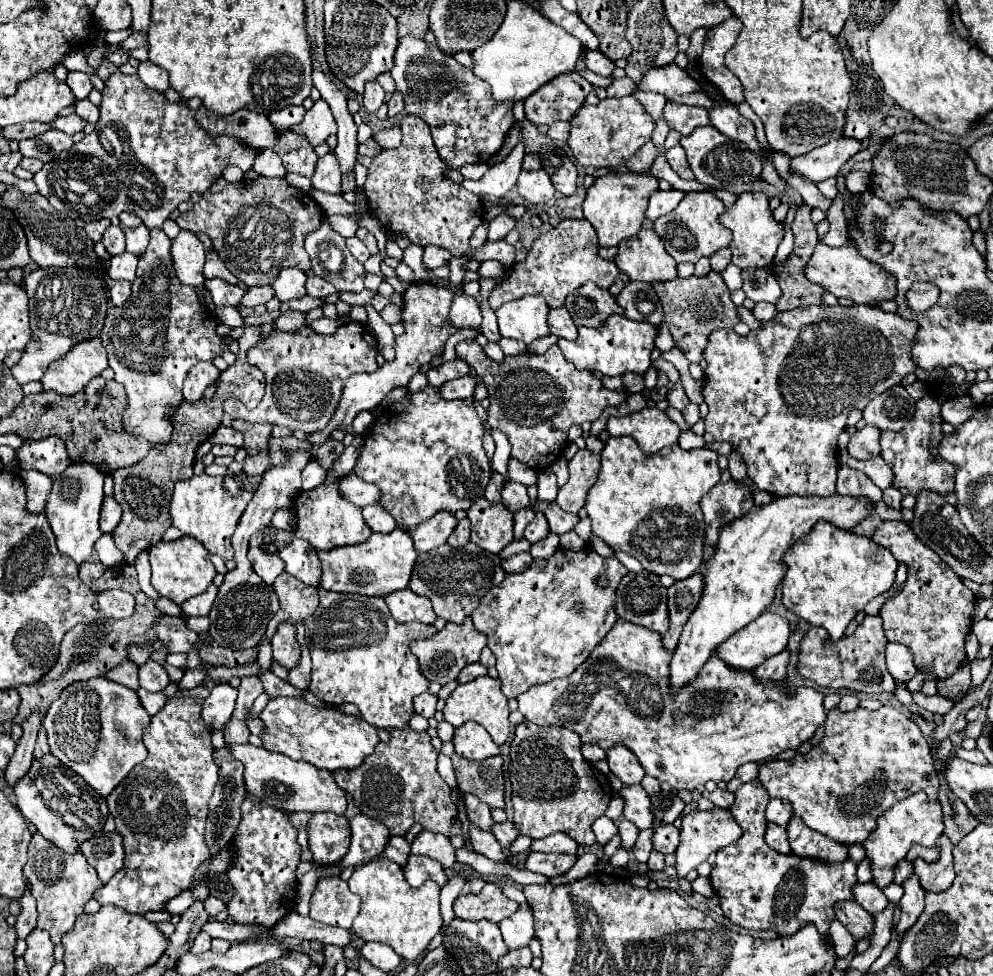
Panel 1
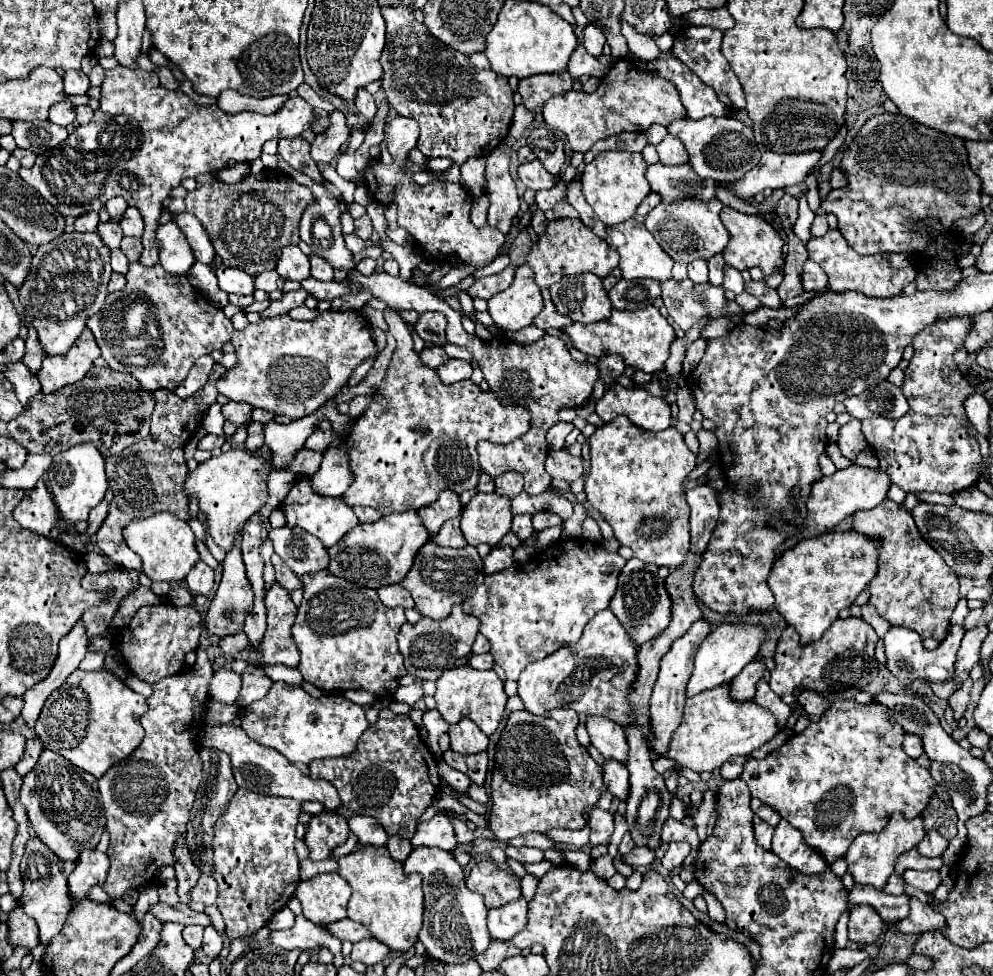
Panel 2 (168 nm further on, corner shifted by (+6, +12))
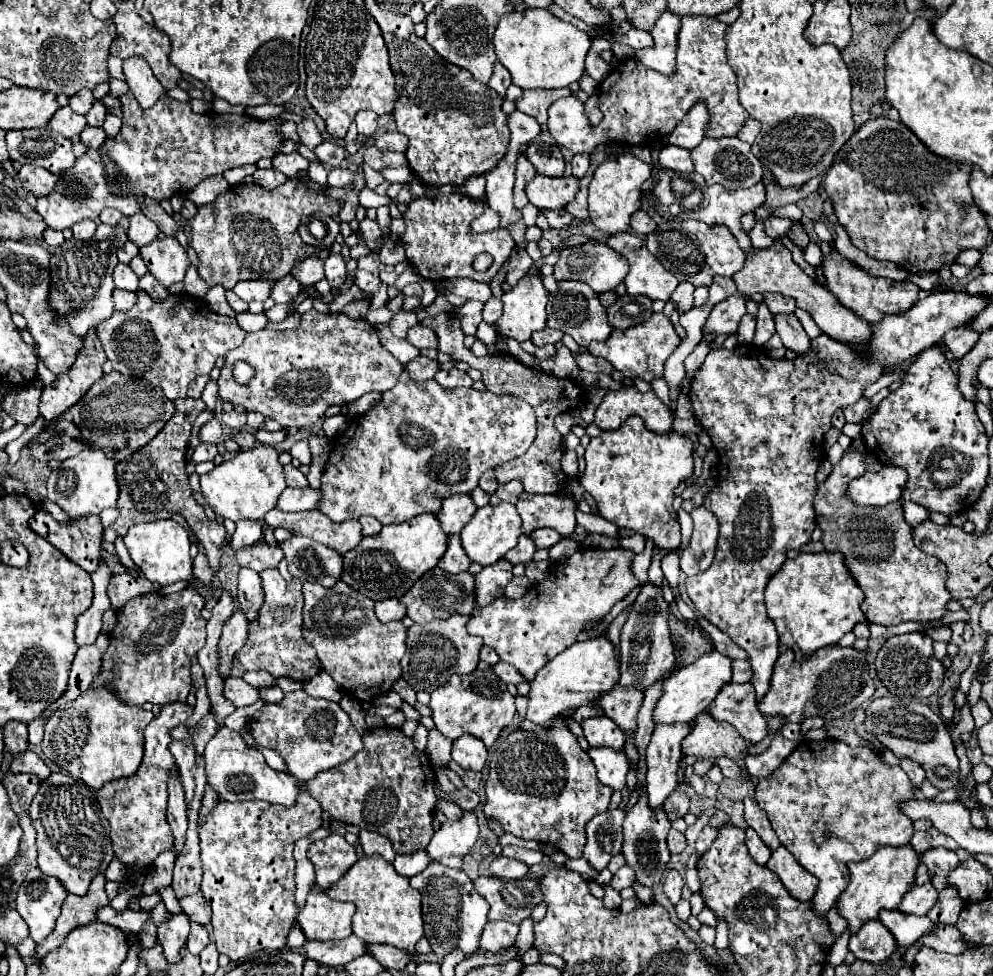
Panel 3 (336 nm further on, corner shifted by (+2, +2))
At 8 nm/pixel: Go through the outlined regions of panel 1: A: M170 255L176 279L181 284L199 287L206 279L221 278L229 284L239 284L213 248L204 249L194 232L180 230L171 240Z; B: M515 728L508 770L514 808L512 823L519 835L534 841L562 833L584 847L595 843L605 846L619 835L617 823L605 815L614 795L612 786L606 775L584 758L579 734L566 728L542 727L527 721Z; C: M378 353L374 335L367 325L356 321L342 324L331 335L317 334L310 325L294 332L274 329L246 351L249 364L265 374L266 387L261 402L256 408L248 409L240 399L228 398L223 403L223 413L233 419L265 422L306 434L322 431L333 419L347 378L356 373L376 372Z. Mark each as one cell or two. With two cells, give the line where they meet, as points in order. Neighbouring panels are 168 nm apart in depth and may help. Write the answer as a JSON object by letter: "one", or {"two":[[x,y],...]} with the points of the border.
{"A":{"two":[[205,249],[202,272],[206,278]]},"B":{"two":[[604,815],[601,815],[591,825],[596,842]]},"C":"one"}

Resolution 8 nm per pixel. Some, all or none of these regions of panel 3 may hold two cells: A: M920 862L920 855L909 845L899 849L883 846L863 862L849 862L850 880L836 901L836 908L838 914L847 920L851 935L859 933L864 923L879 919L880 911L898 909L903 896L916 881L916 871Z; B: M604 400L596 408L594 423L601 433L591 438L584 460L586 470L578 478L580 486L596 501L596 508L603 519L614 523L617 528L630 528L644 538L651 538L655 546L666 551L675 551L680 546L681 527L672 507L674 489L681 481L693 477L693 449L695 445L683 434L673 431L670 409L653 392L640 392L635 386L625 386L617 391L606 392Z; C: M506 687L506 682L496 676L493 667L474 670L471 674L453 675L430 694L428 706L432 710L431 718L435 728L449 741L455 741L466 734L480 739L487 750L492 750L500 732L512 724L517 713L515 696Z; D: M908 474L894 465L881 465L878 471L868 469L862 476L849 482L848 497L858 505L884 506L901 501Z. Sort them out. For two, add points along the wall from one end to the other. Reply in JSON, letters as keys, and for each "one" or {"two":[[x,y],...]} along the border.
{"A":"one","B":{"two":[[601,431],[616,429],[632,414],[637,415],[653,432],[661,434],[672,431]]},"C":"one","D":"one"}

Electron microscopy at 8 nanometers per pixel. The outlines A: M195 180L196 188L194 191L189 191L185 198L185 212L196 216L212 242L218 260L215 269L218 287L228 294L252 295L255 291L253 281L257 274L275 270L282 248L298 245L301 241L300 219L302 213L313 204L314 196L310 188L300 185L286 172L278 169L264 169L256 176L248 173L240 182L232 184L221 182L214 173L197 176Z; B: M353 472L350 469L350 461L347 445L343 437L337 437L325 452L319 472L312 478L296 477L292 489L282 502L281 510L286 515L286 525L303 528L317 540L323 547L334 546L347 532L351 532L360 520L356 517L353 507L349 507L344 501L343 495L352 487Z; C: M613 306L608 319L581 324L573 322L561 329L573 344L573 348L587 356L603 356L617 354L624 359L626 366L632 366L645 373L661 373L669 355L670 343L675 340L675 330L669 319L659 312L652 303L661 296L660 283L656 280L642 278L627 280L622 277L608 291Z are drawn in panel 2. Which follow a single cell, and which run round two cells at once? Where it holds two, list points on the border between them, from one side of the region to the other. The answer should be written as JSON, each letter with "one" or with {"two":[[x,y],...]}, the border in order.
{"A":{"two":[[218,262],[238,267],[254,277]]},"B":{"two":[[311,479],[311,485],[320,493],[342,496]]},"C":{"two":[[651,305],[642,309],[613,309]]}}

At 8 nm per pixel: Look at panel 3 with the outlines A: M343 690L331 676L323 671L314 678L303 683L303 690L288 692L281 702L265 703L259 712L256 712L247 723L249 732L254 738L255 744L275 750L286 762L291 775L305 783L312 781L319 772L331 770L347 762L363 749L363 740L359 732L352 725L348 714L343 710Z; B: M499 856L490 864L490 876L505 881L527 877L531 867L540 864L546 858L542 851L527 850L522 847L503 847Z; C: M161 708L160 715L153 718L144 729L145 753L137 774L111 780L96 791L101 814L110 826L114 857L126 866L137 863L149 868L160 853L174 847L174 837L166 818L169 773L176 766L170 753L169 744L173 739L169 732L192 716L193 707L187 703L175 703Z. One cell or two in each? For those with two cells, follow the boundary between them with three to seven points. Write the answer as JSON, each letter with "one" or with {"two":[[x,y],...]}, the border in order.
{"A":{"two":[[303,690],[313,696],[341,703]]},"B":{"two":[[501,855],[517,859],[529,868]]},"C":"one"}

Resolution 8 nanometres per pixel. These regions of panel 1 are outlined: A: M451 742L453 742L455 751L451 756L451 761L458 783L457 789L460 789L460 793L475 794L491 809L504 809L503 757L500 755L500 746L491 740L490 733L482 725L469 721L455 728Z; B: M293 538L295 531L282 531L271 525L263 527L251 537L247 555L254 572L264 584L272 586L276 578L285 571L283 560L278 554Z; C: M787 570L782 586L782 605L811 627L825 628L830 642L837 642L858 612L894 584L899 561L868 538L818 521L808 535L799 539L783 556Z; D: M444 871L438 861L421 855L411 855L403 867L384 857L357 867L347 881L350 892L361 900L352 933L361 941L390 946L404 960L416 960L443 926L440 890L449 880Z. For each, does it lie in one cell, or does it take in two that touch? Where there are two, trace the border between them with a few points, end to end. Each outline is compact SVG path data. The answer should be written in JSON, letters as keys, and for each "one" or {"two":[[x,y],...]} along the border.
{"A":{"two":[[454,753],[471,760],[499,755]]},"B":"one","C":"one","D":{"two":[[403,867],[404,877],[413,887],[417,887],[427,879],[431,879],[440,889]]}}

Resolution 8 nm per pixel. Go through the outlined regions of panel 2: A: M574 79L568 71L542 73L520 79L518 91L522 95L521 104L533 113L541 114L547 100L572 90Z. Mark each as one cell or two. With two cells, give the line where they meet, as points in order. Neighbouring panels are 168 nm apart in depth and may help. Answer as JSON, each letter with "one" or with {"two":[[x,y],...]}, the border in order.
{"A":"one"}

